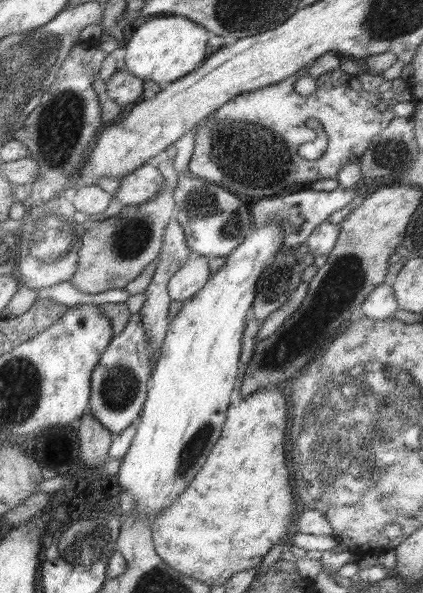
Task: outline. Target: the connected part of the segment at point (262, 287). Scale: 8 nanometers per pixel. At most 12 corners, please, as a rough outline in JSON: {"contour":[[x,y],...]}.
{"contour":[[284,246],[256,280],[261,323],[301,284],[304,265]]}

